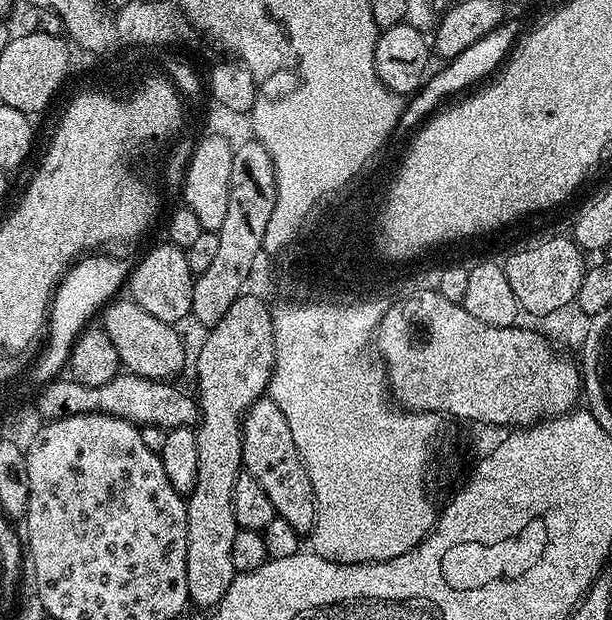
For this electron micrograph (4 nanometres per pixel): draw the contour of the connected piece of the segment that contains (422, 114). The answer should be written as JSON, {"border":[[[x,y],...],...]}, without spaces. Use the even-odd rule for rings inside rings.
{"border":[[[512,18],[506,19],[482,40],[477,40],[459,56],[450,59],[444,65],[446,67],[443,70],[437,74],[436,72],[432,73],[417,93],[412,95],[412,98],[404,105],[398,122],[398,129],[400,131],[416,129],[443,104],[441,102],[447,96],[451,96],[475,83],[478,85],[488,79],[506,61],[510,50],[516,45],[522,33],[520,30],[521,26],[517,21],[512,20]]]}

